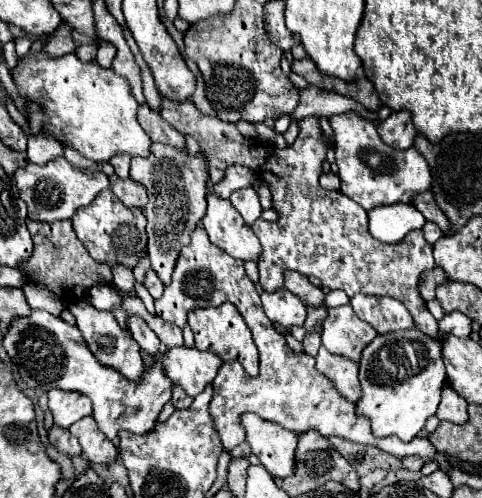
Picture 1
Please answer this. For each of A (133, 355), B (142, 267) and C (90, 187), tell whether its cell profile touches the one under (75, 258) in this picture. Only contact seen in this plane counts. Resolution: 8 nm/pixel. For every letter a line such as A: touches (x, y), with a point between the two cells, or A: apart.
A: touches (76, 299)
B: apart
C: touches (48, 221)

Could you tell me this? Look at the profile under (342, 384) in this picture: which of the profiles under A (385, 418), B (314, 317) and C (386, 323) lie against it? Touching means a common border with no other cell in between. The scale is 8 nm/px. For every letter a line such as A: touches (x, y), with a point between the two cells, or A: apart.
A: touches (359, 382)
B: apart
C: apart

